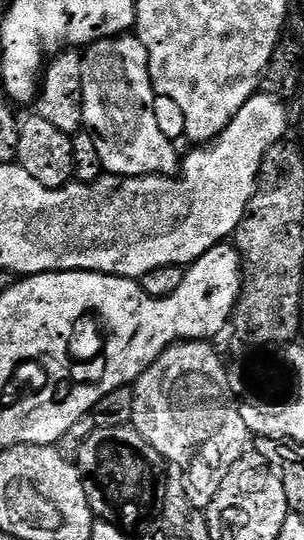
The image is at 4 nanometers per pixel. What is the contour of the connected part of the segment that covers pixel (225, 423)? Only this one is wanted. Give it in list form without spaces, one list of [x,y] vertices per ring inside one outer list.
[[[180,341],[167,347],[145,373],[133,384],[133,417],[131,423],[135,430],[161,453],[161,457],[174,470],[180,471],[189,488],[187,496],[193,505],[205,509],[217,497],[221,481],[233,469],[235,462],[249,450],[249,432],[245,417],[241,417],[239,402],[235,400],[233,389],[227,376],[228,364],[211,348],[207,341]]]

